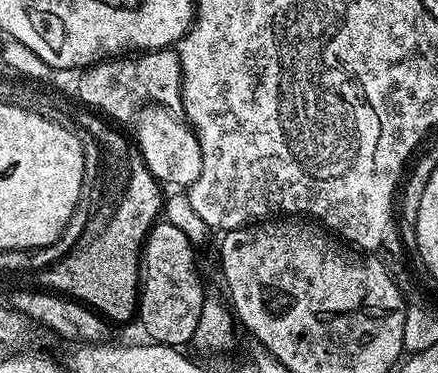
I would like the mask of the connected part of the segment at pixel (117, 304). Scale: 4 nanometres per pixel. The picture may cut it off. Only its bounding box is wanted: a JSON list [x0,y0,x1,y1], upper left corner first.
[34,154,165,323]

